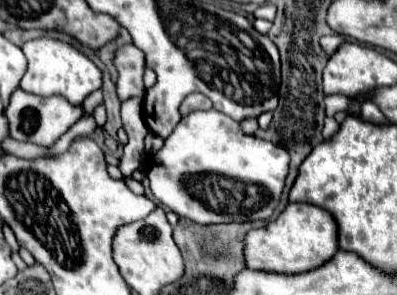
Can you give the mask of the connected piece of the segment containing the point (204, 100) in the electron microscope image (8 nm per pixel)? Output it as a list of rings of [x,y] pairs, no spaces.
[[[192,93],[192,95],[188,95],[184,101],[182,101],[182,105],[180,105],[180,113],[182,113],[182,117],[186,117],[188,113],[192,113],[192,111],[200,111],[200,109],[210,109],[212,107],[212,103],[210,103],[210,99],[208,97],[202,97],[200,93]]]

